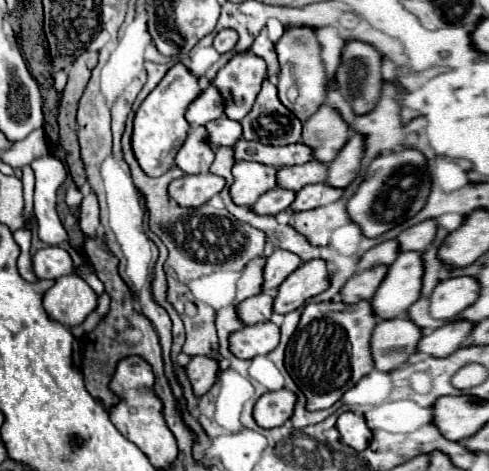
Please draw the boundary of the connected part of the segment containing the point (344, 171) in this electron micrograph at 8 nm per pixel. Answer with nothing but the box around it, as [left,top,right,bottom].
[327,133,365,187]

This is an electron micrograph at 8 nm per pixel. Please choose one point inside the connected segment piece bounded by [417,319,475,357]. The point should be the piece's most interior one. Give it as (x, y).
(443, 341)

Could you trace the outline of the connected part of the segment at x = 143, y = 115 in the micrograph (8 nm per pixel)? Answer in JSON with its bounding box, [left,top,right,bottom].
[133,63,199,177]

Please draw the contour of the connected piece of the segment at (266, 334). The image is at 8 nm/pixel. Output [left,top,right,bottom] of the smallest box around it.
[229,321,281,359]

